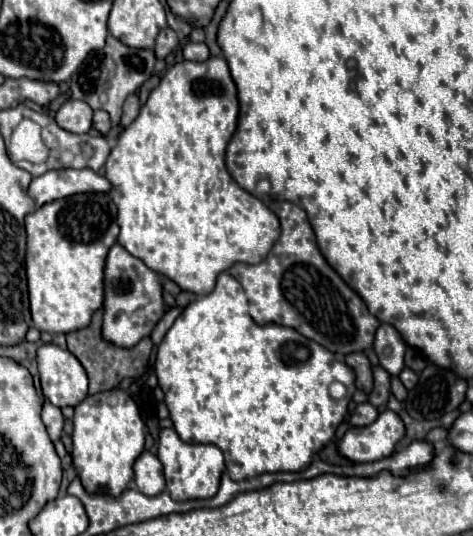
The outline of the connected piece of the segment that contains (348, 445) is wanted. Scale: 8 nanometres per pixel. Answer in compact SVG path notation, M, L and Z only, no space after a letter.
M383 410L367 428L349 428L339 440L339 452L353 462L375 462L395 452L405 426L393 410Z

